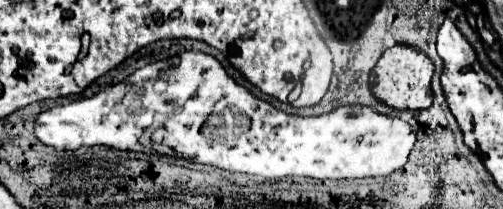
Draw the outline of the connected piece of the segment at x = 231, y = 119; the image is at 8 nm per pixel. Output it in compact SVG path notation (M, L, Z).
M182 51L176 57L148 63L142 69L136 69L122 83L110 85L90 99L42 111L36 117L34 133L40 143L60 151L106 145L112 149L164 155L158 147L166 147L182 159L232 173L248 173L264 179L312 177L320 181L386 177L406 163L416 143L416 133L408 123L374 113L372 109L362 109L360 115L352 115L350 107L340 107L320 117L288 115L270 103L256 99L248 89L226 75L220 61L200 51Z

